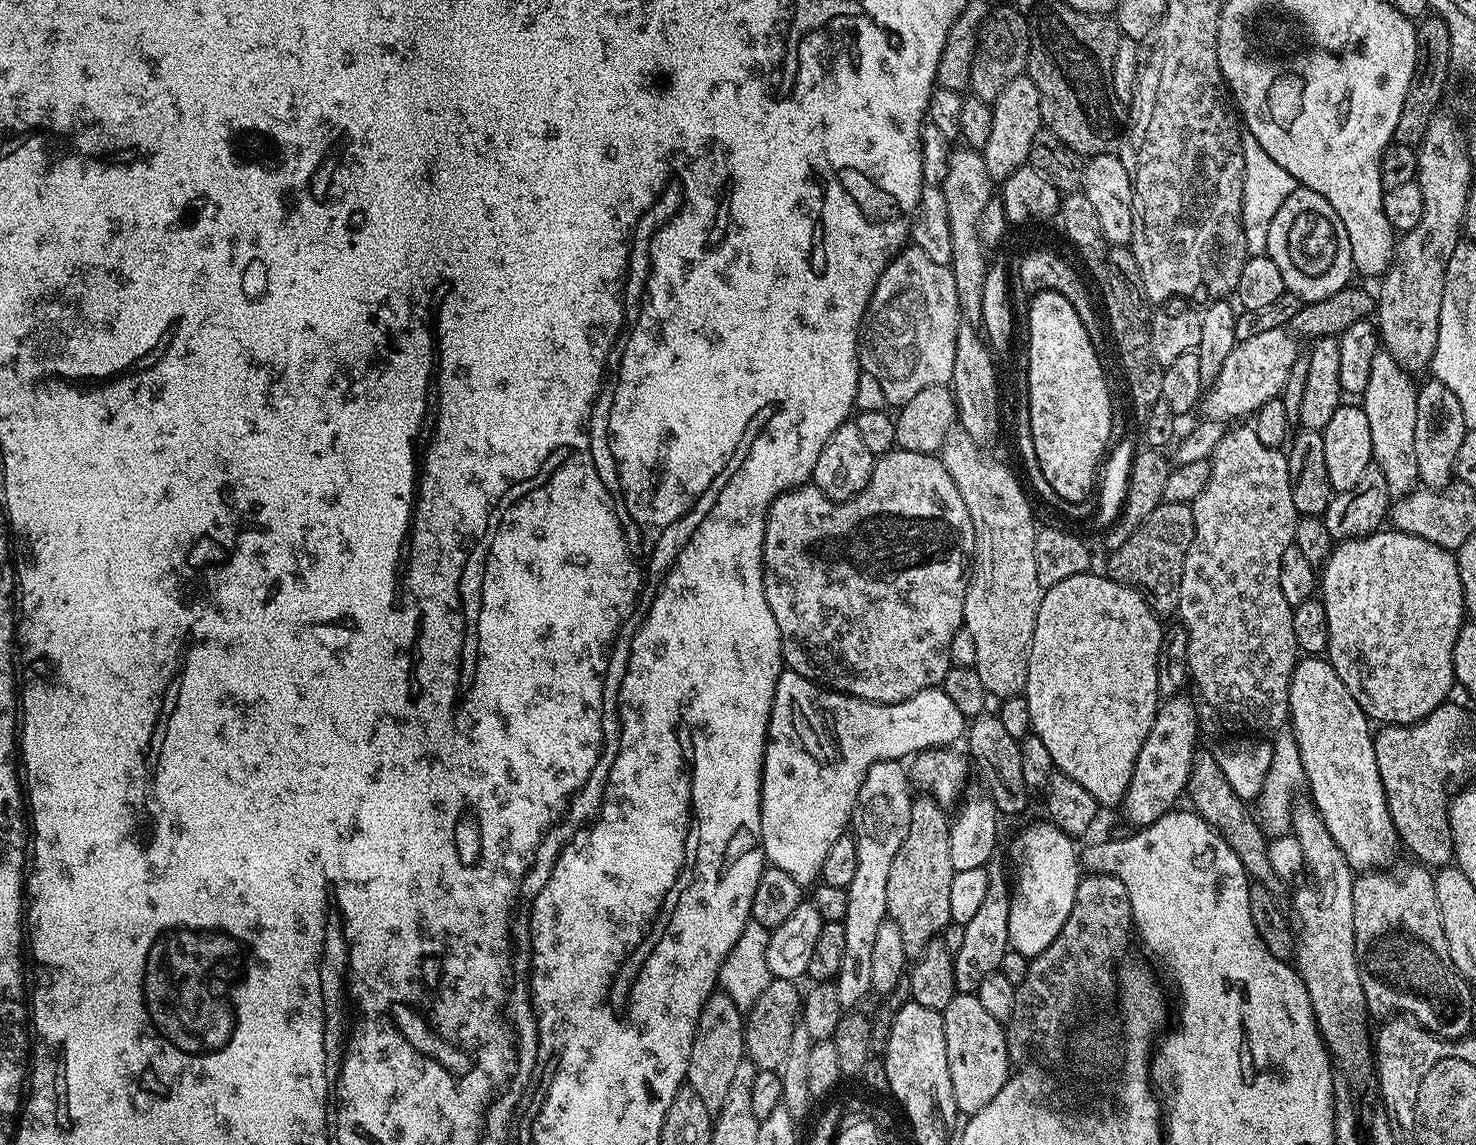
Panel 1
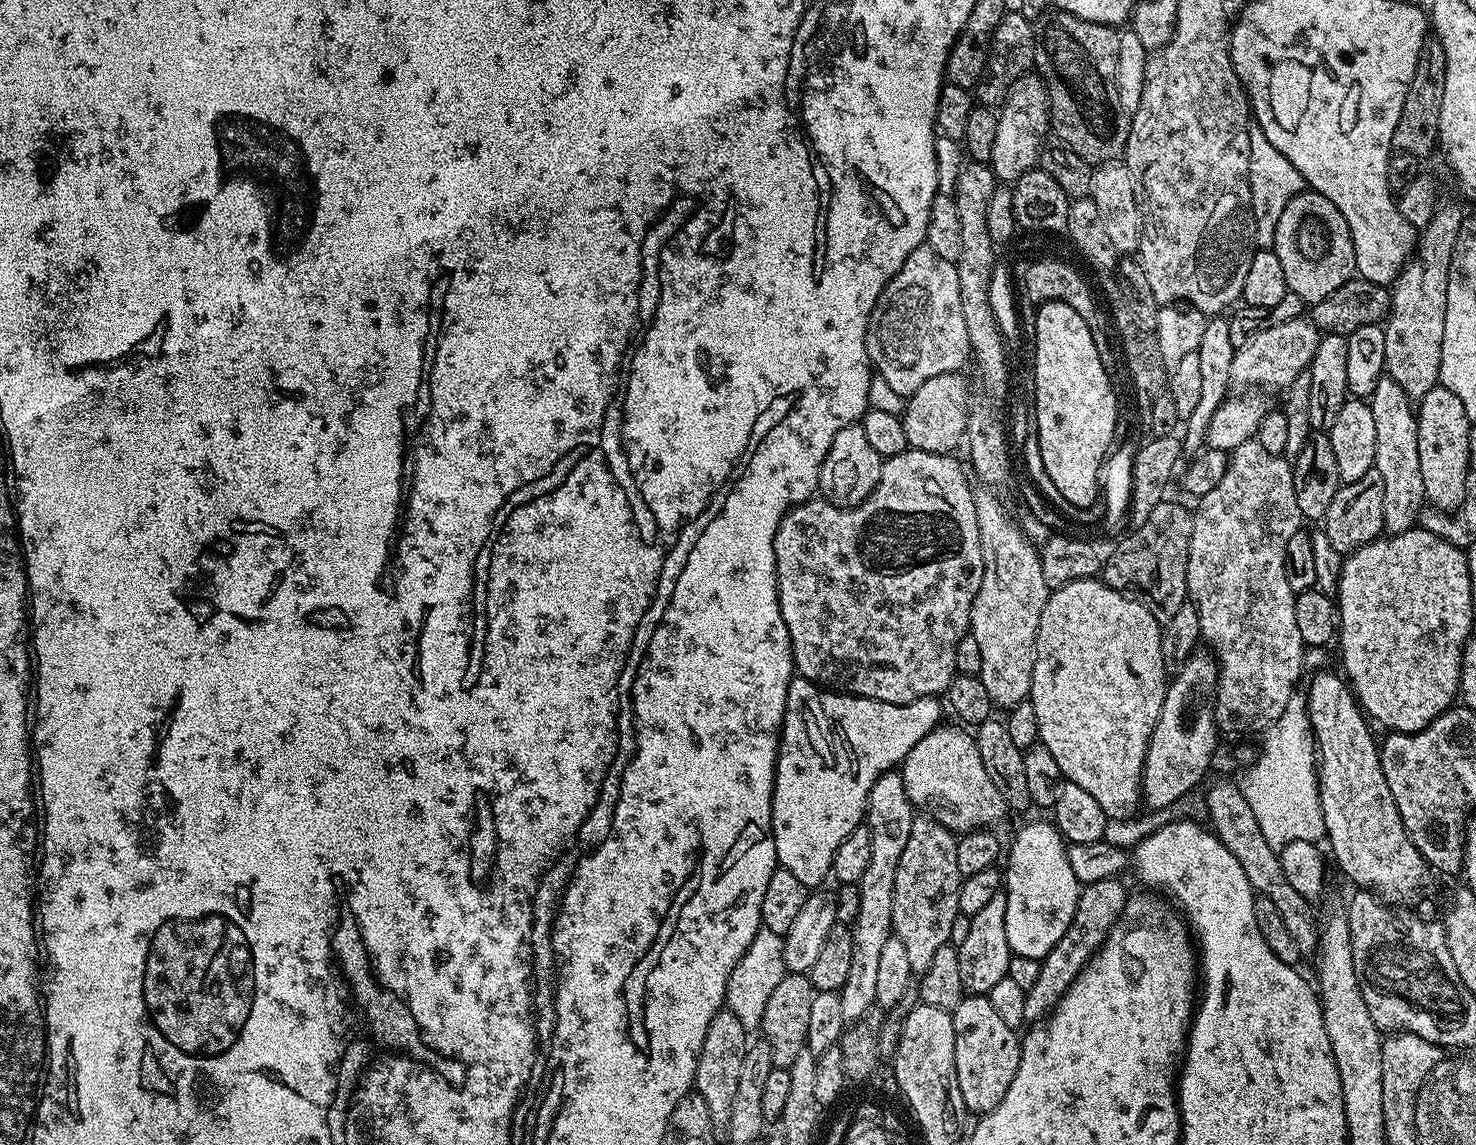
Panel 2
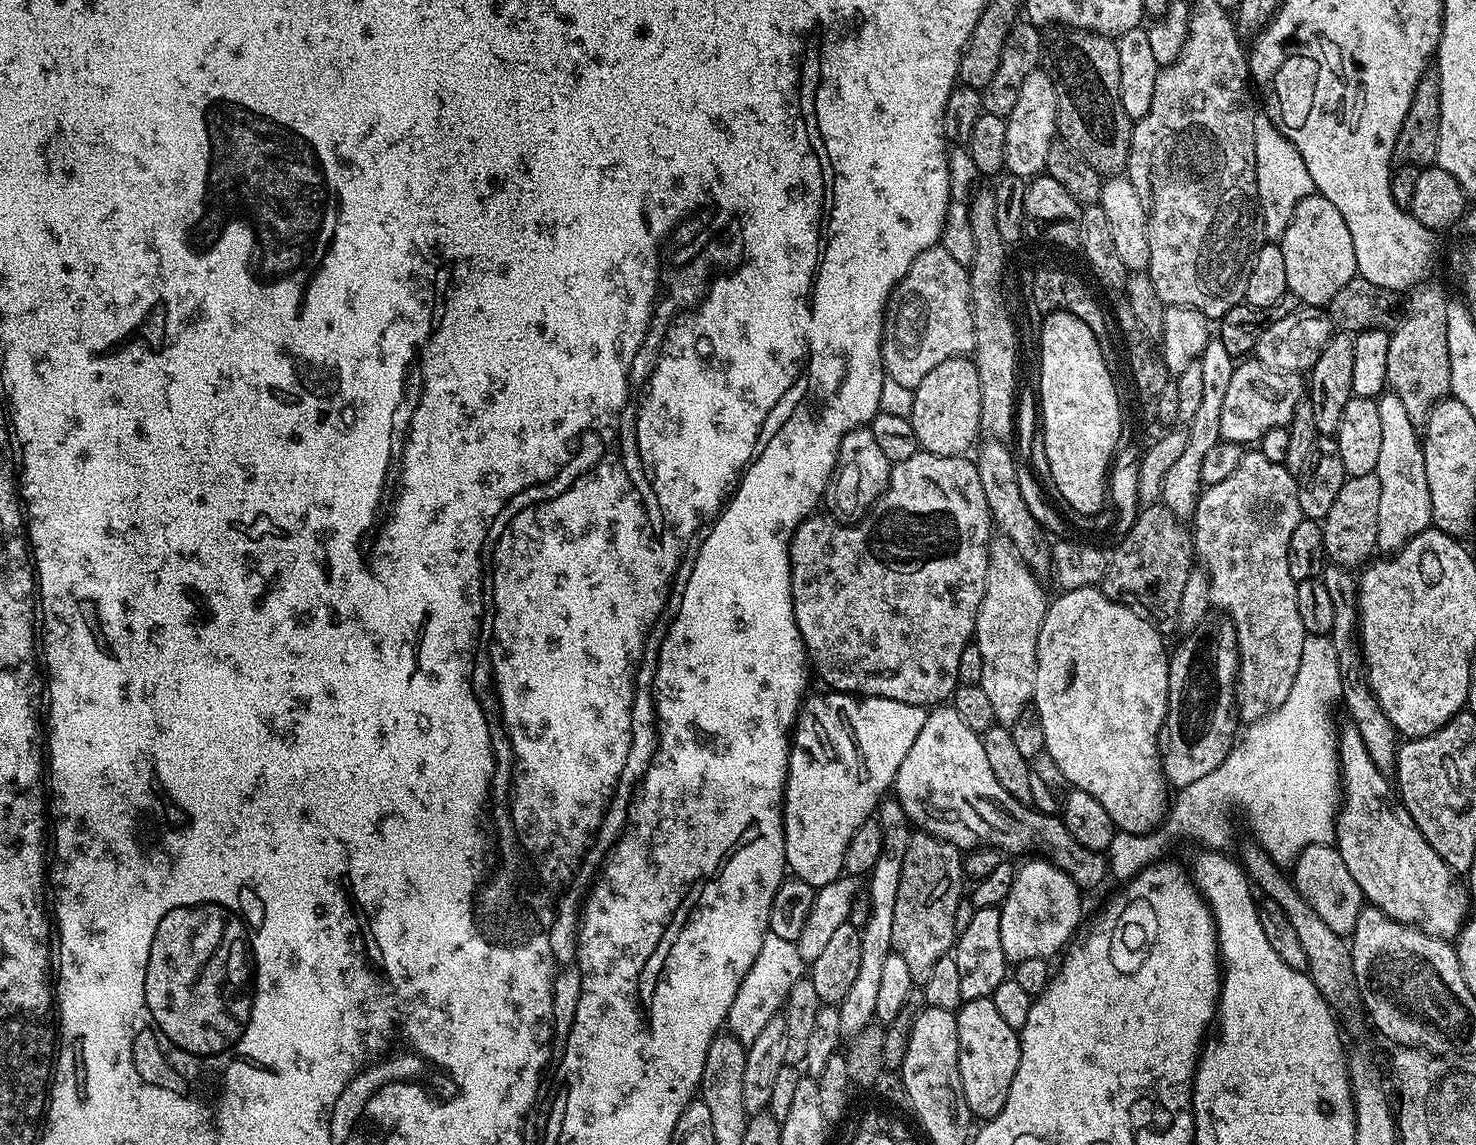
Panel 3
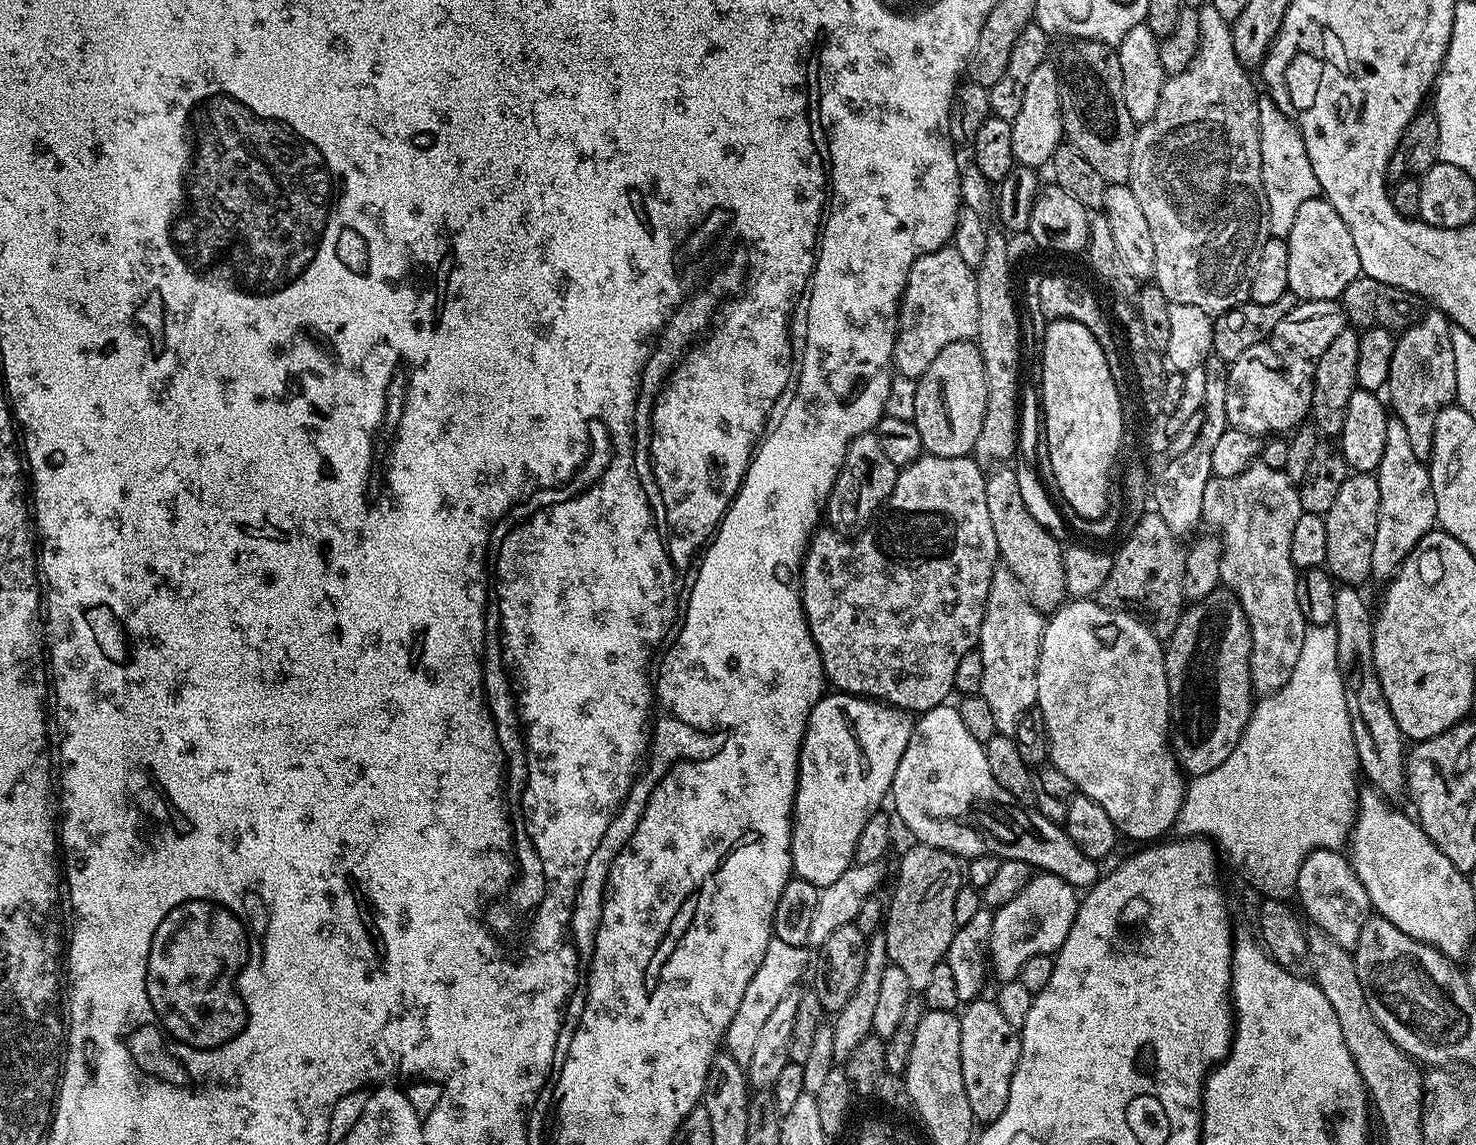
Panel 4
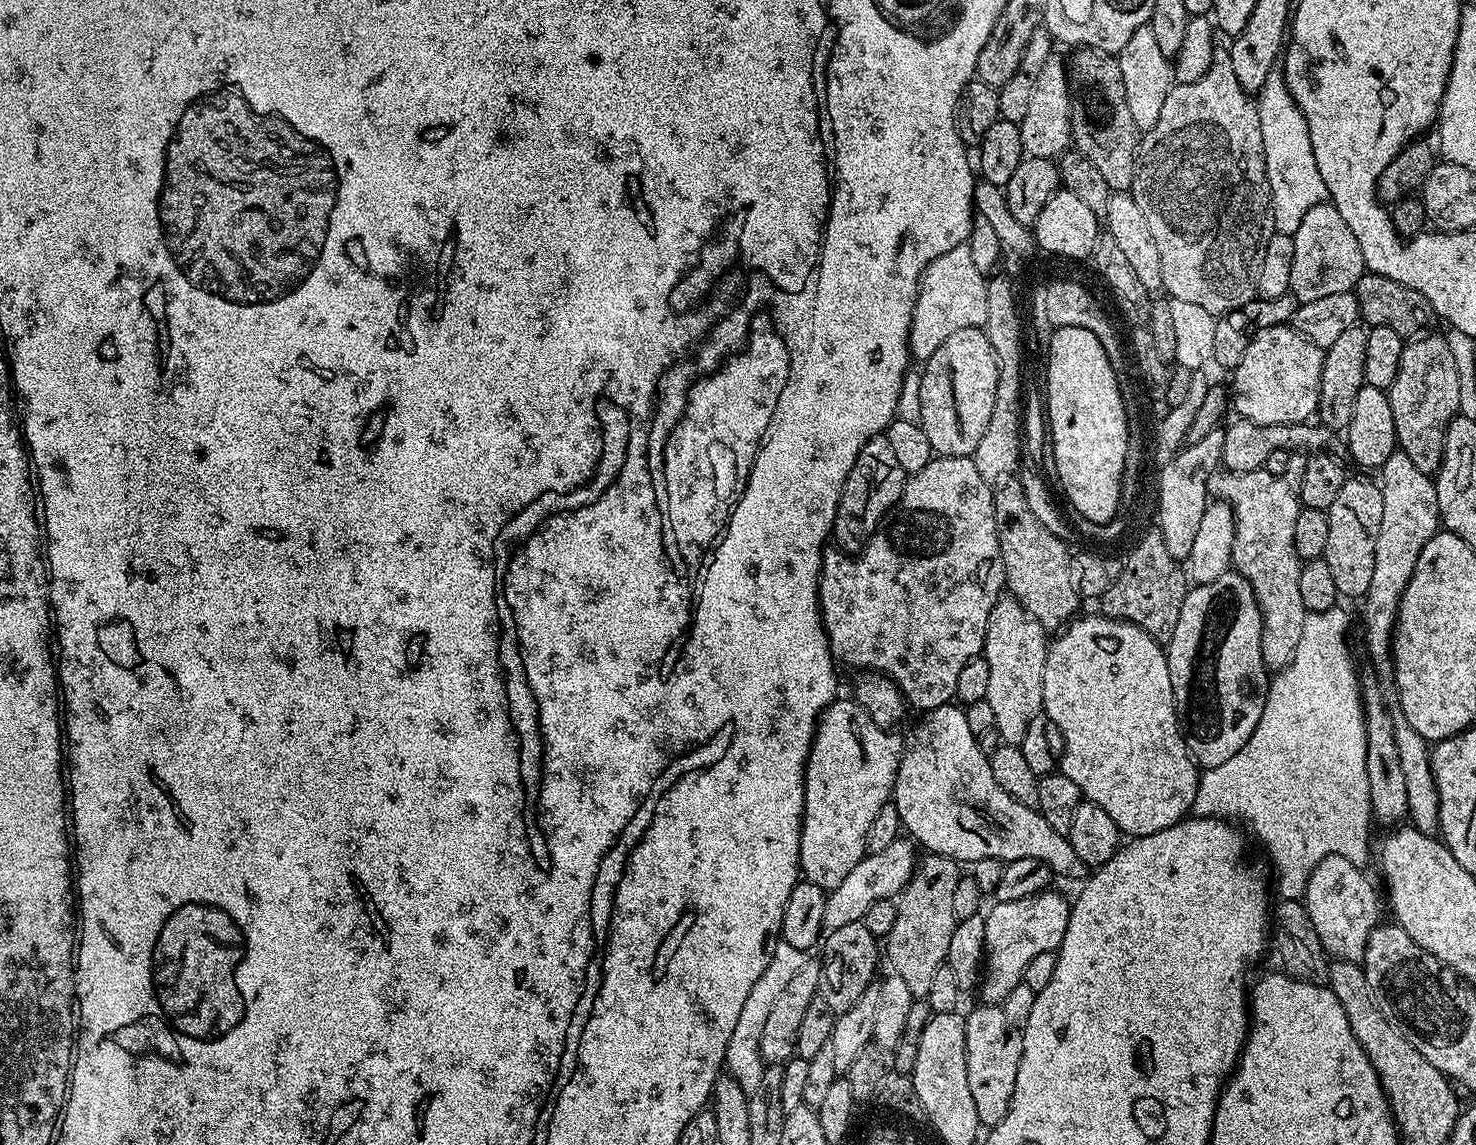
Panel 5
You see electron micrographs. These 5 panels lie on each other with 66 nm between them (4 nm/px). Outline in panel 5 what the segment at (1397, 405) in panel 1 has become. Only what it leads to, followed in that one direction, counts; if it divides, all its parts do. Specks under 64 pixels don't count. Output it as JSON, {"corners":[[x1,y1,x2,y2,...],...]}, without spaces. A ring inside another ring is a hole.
{"corners":[[1399,450,1390,454,1382,469,1384,480,1379,481,1382,494,1382,526,1378,526,1378,542,1374,546,1374,578,1370,581,1370,590,1362,597,1364,604,1364,644,1368,647,1368,656,1373,660,1374,671,1381,678,1391,677,1392,671,1392,633,1396,630,1396,615,1400,609,1400,599,1410,582,1410,574,1414,574,1414,566,1418,562,1418,554,1422,554,1422,546,1430,537,1436,535,1441,527,1440,507,1436,493,1435,479,1429,473,1418,470,1410,458]]}

